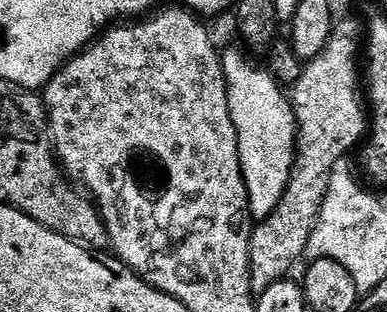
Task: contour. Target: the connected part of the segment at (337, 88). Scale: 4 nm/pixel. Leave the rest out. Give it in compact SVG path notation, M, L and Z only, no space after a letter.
M349 17L340 22L340 24L333 25L331 37L329 41L327 41L327 44L324 45L323 51L319 53L315 59L309 60L309 62L303 66L302 76L292 86L294 116L298 122L298 145L294 156L294 172L290 175L288 189L284 189L284 197L280 197L280 205L278 208L275 209L267 219L261 220L261 222L255 226L254 232L252 233L252 241L250 242L250 285L254 288L255 292L261 293L264 289L268 289L268 285L272 285L276 281L280 281L282 278L289 276L291 274L290 270L294 267L294 262L296 262L298 258L301 260L303 256L305 256L308 237L312 237L312 229L316 229L316 221L320 217L320 209L324 205L324 197L328 193L328 185L330 184L330 178L336 169L336 165L343 162L343 160L347 158L346 154L348 154L354 146L357 148L359 144L363 142L364 136L367 134L368 111L364 106L363 92L362 95L358 92L358 63L354 60L357 55L360 55L360 43L358 47L358 23L355 19L354 17Z

